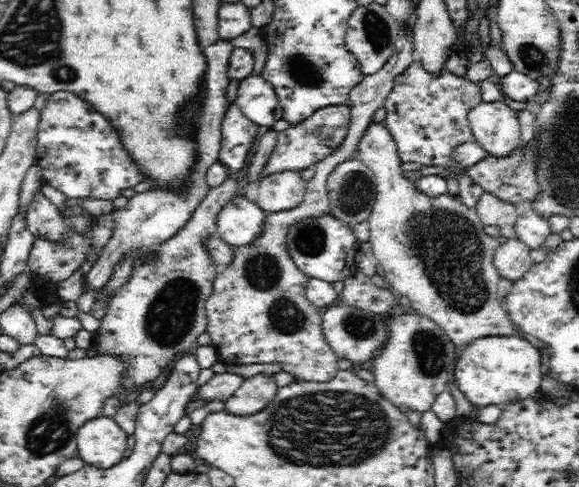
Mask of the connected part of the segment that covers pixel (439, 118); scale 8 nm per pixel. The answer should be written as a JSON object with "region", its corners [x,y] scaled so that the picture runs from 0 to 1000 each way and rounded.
{"region":[[[718,121],[682,160],[677,189],[661,216],[668,232],[661,253],[679,281],[691,333],[770,347],[765,368],[791,372],[791,407],[808,429],[820,429],[838,392],[807,355],[807,343],[786,331],[786,306],[819,285],[807,240],[829,209],[832,191],[826,172],[770,146],[769,138],[741,146]]]}

